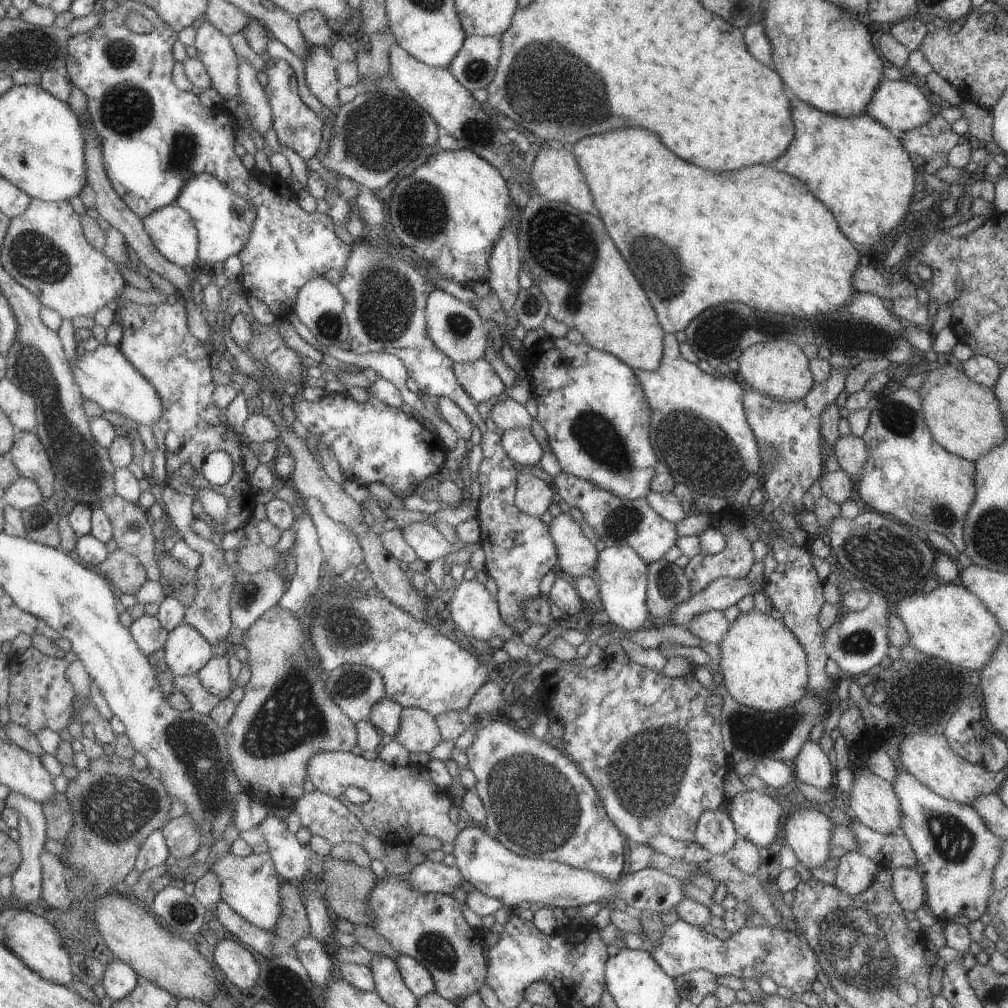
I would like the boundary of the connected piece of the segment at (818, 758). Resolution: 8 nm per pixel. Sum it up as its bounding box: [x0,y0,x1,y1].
[792,739,835,790]

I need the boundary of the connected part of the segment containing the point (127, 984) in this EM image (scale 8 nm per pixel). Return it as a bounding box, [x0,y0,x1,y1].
[100,959,138,1001]

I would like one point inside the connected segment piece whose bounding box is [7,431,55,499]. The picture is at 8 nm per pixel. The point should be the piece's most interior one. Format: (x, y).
(27, 453)

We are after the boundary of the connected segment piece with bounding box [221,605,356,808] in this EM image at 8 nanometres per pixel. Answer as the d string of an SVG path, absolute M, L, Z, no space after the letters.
M273 605L242 631L242 646L248 652L242 665L247 665L250 677L244 686L243 697L221 729L237 782L248 795L259 798L270 808L290 807L303 794L305 765L314 752L345 752L356 745L354 722L329 698L323 672L318 667L318 656L300 624L288 610Z

